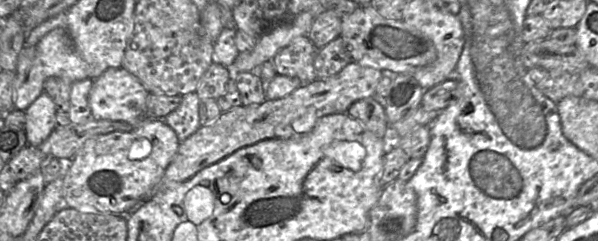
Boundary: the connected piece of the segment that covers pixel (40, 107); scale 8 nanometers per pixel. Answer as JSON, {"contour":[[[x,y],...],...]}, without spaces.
{"contour":[[[44,92],[25,109],[24,131],[28,145],[39,146],[48,138],[54,130],[56,112],[52,98]]]}

